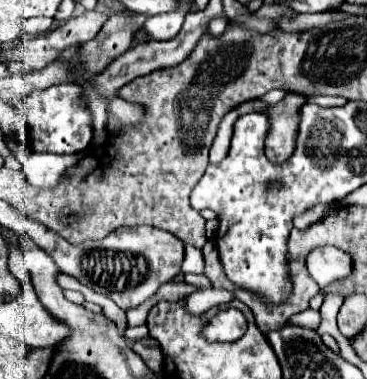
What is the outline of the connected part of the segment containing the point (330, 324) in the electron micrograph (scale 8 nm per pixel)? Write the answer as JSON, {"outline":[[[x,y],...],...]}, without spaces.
{"outline":[[[328,293],[326,295],[326,299],[324,299],[322,307],[320,307],[320,313],[322,313],[322,325],[318,329],[320,335],[330,333],[330,335],[336,337],[336,341],[342,339],[342,335],[340,335],[340,331],[336,327],[336,313],[338,313],[342,303],[344,303],[344,297],[340,293]]]}

